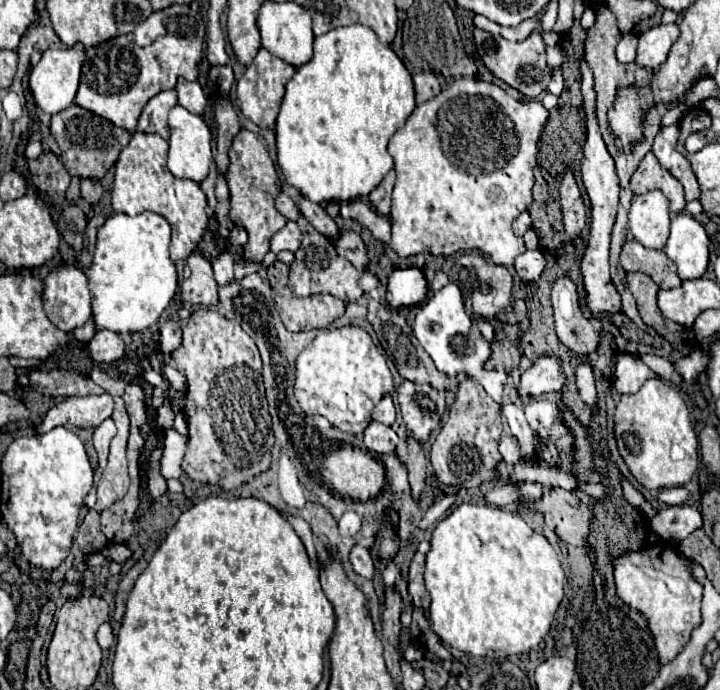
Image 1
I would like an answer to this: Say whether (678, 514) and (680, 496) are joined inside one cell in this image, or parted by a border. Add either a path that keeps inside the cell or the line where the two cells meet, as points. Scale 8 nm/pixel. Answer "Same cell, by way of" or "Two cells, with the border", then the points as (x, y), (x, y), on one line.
Two cells, with the border (661, 506), (684, 505), (687, 502)

